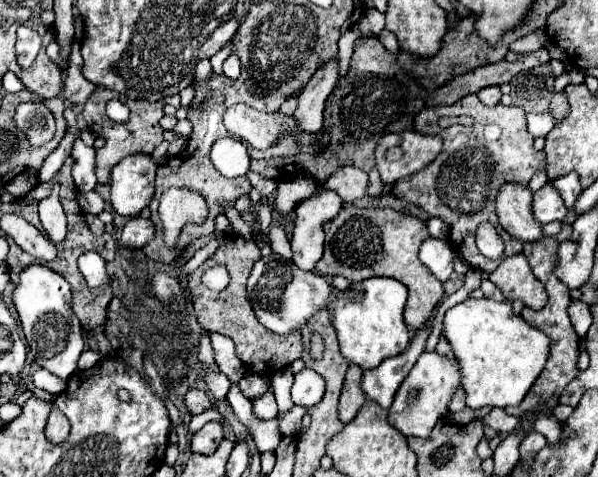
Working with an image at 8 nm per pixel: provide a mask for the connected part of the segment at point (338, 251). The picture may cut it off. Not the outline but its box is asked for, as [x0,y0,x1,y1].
[317,205,443,329]

